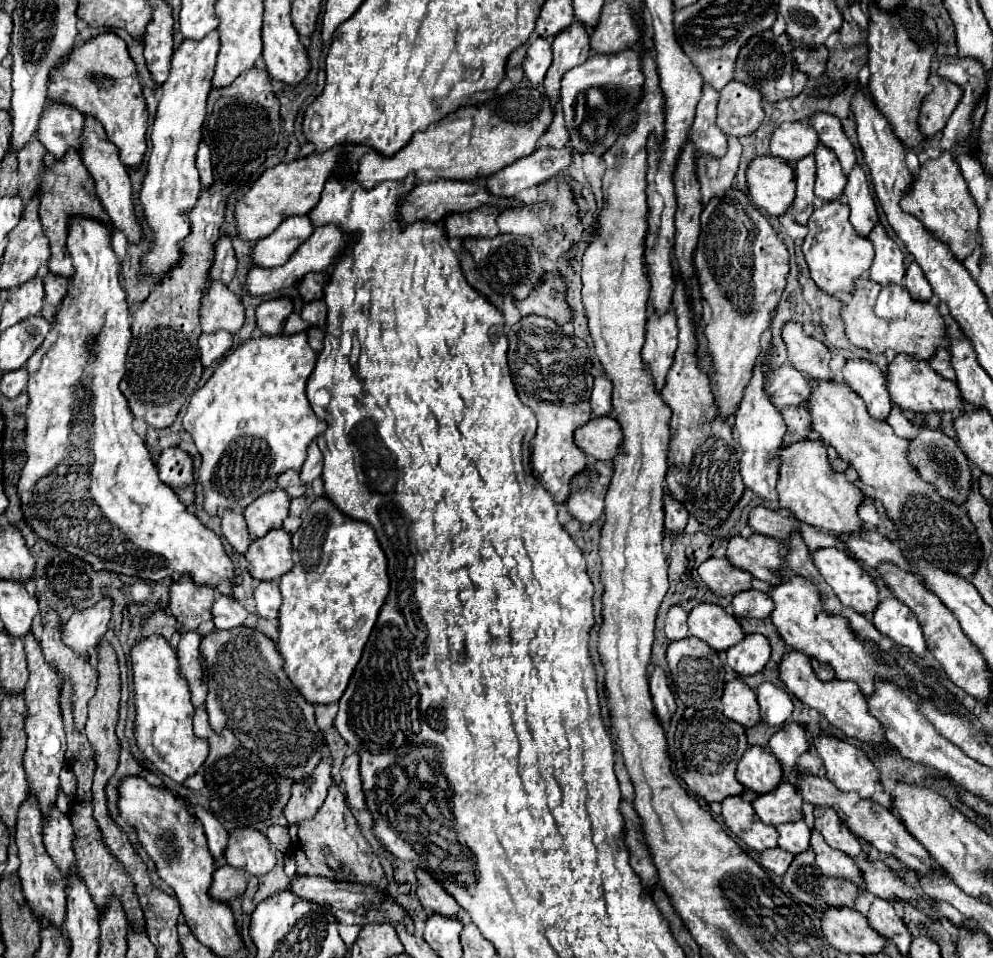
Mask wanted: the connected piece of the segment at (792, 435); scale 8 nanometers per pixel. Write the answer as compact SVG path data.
M788 405L782 409L782 417L786 423L786 433L784 433L784 445L802 441L810 433L810 413L804 407L794 407Z

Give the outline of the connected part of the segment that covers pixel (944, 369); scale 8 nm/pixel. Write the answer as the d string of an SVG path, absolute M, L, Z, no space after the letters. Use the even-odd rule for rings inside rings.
M938 347L934 351L934 355L928 359L928 365L934 367L934 371L938 375L942 375L944 379L954 381L954 369L950 367L950 355L946 355L946 349L944 347Z

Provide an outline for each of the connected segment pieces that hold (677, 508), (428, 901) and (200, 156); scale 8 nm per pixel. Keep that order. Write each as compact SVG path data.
M670 491L664 493L664 517L666 517L666 521L664 521L664 525L666 525L664 533L666 535L684 531L686 521L688 521L688 511L682 507L680 501L670 497Z
M416 869L416 877L418 877L418 899L422 903L424 909L428 909L430 913L438 913L438 915L446 915L450 919L458 919L460 915L460 907L454 899L450 899L450 895L446 895L446 891L442 891L442 887L438 887L438 883L422 869Z
M200 141L200 145L198 145L196 167L198 167L198 171L200 171L200 183L202 183L202 187L210 187L210 181L214 181L214 175L212 175L210 147L208 147L204 141Z

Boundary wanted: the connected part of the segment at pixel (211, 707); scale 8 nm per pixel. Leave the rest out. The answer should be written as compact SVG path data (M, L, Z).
M234 627L228 631L214 629L212 633L202 637L200 643L202 661L206 667L208 679L208 697L206 697L206 711L210 717L210 727L214 731L232 729L234 737L240 741L242 747L254 751L268 767L274 767L278 775L292 779L294 783L310 779L312 771L318 767L322 759L322 751L326 745L324 733L316 725L314 707L298 695L298 689L290 683L286 673L282 671L282 657L278 655L274 641L264 633L252 627Z

